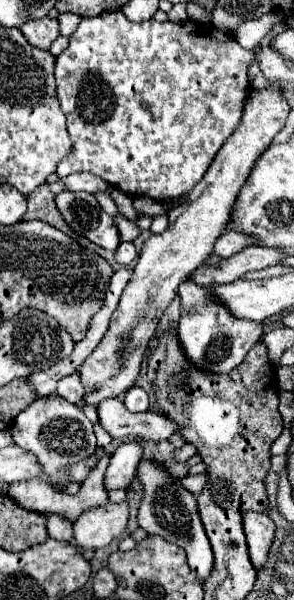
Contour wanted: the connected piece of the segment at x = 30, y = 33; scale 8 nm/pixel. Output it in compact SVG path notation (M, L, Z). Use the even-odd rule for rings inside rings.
M52 18L30 20L30 22L22 24L20 30L28 38L28 42L32 42L34 46L40 46L40 48L50 48L50 44L60 36L58 20L52 20Z

